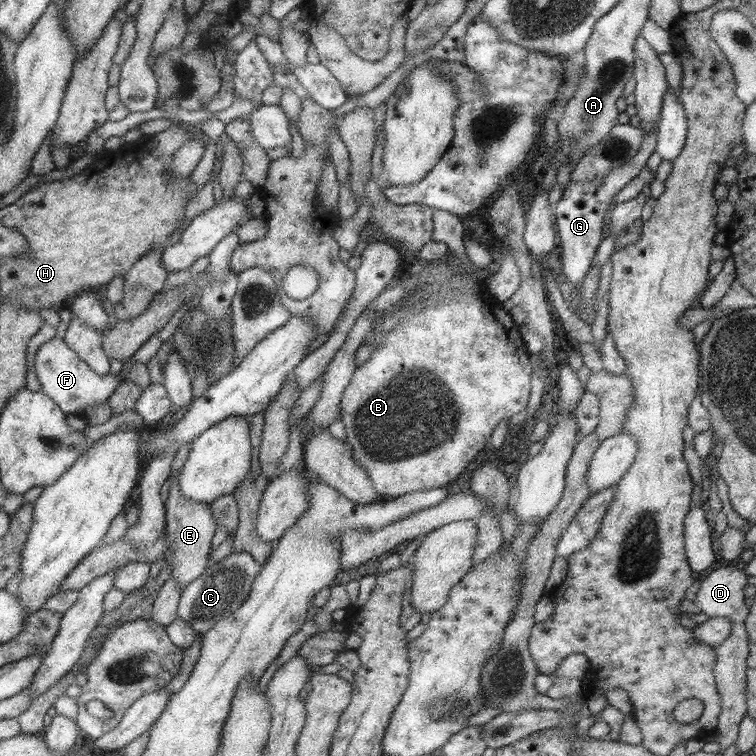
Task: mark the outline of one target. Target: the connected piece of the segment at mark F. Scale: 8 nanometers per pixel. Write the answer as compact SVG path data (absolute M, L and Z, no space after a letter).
M55 336L47 340L45 344L39 346L33 359L33 372L35 378L39 380L39 391L45 396L49 396L55 404L64 412L65 415L72 414L79 416L83 408L97 406L107 400L115 387L124 380L123 372L115 375L110 372L103 376L95 374L87 366L87 363L80 359L71 348L63 342L63 339Z

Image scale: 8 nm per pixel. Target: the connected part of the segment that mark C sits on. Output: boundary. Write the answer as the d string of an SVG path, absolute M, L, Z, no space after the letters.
M235 552L219 562L210 562L204 572L193 582L184 586L176 608L177 617L191 625L193 630L204 633L218 620L229 616L245 602L251 584L260 572L251 554Z

